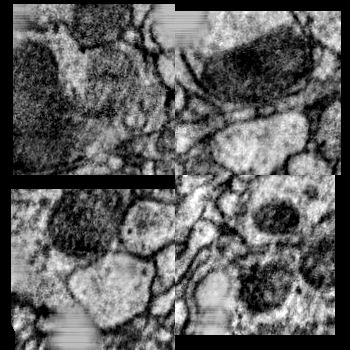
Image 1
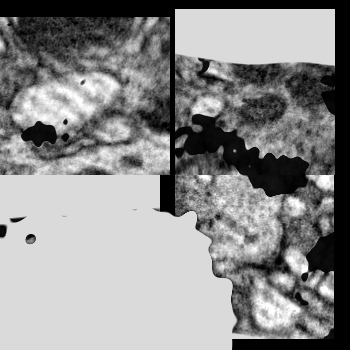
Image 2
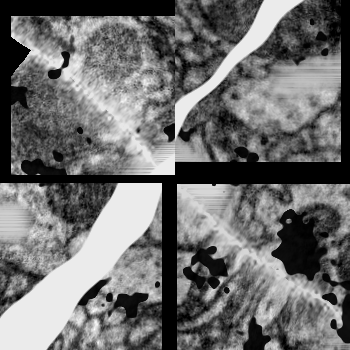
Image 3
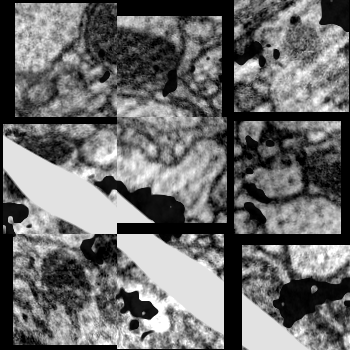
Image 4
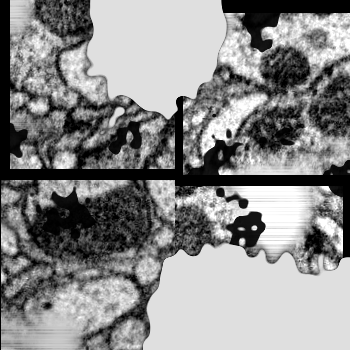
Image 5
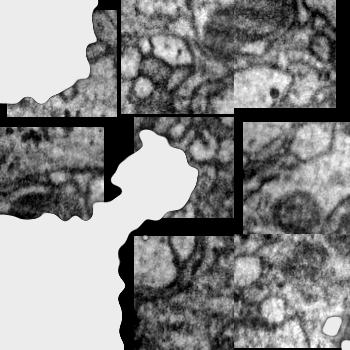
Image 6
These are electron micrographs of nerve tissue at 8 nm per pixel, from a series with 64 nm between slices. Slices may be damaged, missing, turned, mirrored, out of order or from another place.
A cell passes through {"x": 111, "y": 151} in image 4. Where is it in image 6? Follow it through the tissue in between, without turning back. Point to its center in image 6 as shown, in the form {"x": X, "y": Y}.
{"x": 312, "y": 138}

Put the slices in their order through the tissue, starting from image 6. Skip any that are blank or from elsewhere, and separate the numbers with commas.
6, 2, 4, 5, 3, 1

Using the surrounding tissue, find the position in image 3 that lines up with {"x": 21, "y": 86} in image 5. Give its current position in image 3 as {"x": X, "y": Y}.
{"x": 30, "y": 269}

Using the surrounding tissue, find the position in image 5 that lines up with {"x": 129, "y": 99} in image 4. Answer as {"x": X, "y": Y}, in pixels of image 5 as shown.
{"x": 90, "y": 279}

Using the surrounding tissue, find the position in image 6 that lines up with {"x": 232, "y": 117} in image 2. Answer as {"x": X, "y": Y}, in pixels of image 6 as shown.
{"x": 273, "y": 277}

